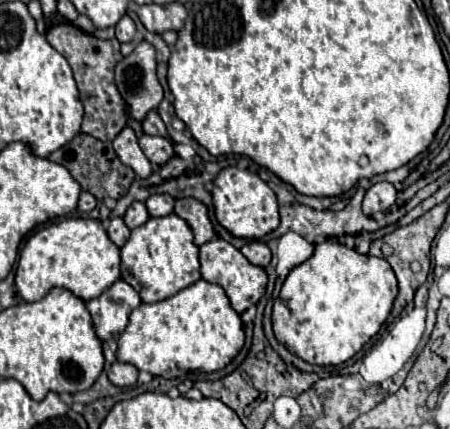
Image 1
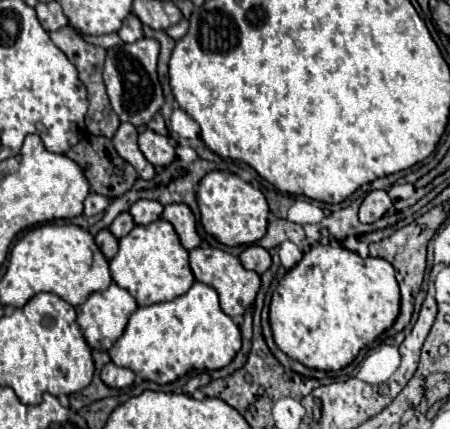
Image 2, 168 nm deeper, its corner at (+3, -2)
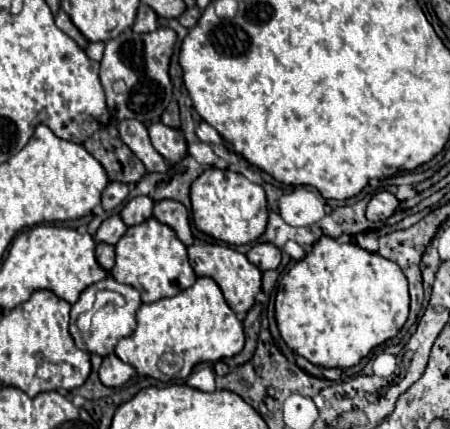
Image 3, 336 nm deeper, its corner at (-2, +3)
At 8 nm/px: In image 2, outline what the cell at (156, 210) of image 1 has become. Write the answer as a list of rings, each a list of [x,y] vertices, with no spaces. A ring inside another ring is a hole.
[[[137,200],[131,210],[133,214],[133,220],[135,224],[151,224],[155,220],[161,218],[161,212],[163,212],[163,204],[159,204],[157,200]]]

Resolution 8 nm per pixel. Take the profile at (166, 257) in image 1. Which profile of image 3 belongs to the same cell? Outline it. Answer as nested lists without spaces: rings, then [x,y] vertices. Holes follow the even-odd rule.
[[[154,217],[146,219],[140,225],[130,227],[114,247],[116,247],[116,263],[110,271],[112,277],[118,283],[136,287],[142,299],[152,299],[154,303],[164,297],[174,297],[180,291],[192,287],[196,281],[196,273],[188,263],[186,245],[176,237],[176,233],[168,225],[158,223]]]

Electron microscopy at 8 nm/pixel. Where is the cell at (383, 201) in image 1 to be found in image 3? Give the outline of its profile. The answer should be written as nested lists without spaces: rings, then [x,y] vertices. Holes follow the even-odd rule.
[[[380,191],[370,199],[368,209],[366,209],[366,217],[370,221],[386,221],[388,217],[394,215],[396,207],[398,207],[398,199],[388,191]]]

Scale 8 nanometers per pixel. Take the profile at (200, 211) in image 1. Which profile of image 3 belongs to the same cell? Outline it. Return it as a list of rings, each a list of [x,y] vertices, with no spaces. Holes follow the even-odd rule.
[[[172,199],[156,201],[152,217],[156,217],[160,223],[168,225],[184,245],[192,245],[194,237],[192,237],[192,229],[190,229],[190,221],[188,221],[188,211],[182,203],[176,203]]]

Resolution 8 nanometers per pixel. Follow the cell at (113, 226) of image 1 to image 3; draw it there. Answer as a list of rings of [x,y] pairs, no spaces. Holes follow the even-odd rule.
[[[100,243],[100,245],[96,247],[96,259],[98,259],[100,267],[110,273],[110,269],[112,269],[112,265],[114,265],[114,247]]]

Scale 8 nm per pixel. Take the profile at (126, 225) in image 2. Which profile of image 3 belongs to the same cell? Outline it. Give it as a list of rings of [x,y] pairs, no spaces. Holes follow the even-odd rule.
[[[118,215],[108,217],[106,221],[102,221],[102,225],[98,227],[94,239],[96,243],[108,243],[108,245],[116,245],[118,239],[126,233],[126,225],[122,223],[122,219]]]

